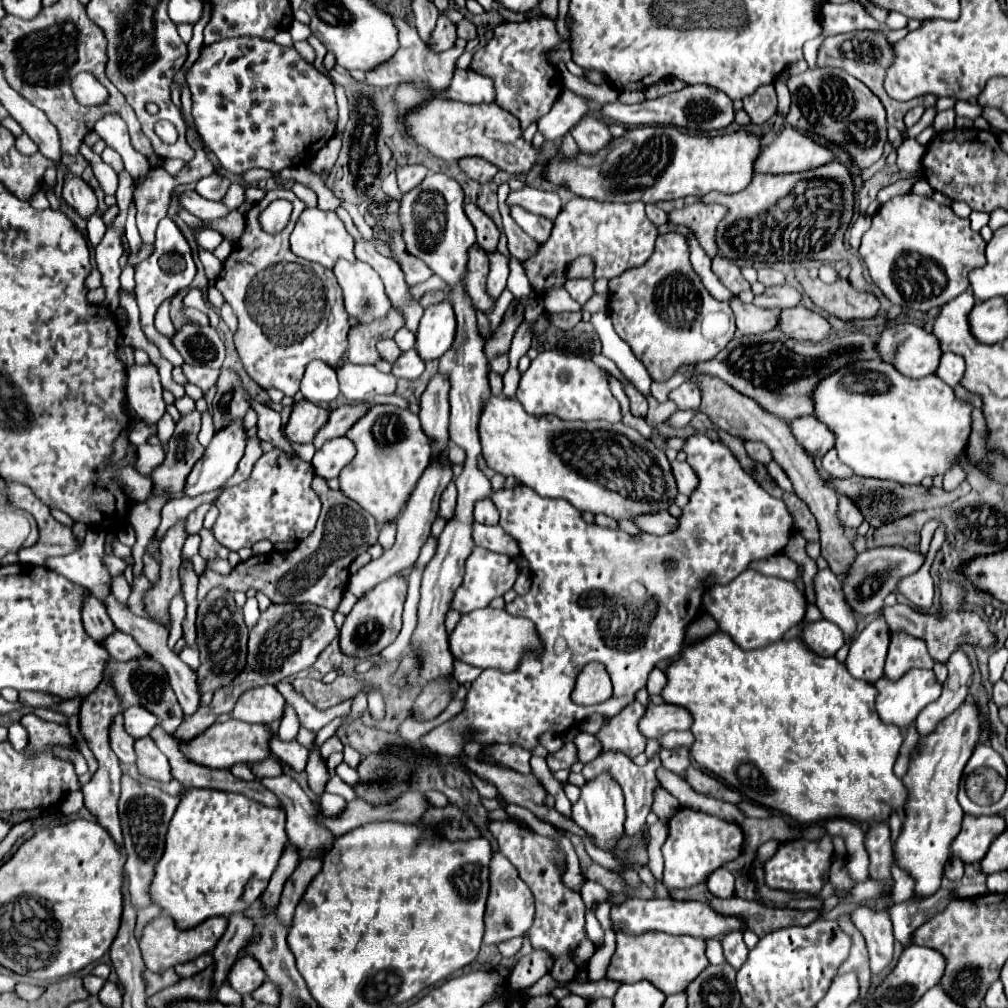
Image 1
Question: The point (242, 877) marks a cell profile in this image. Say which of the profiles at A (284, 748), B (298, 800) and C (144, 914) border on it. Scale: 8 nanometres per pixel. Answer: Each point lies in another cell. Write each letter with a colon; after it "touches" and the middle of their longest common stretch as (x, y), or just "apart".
A: apart
B: touches (285, 826)
C: touches (157, 905)

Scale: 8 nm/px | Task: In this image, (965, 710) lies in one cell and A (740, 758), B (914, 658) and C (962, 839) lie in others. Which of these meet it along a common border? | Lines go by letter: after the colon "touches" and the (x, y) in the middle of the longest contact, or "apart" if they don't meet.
A: touches (906, 796)
B: apart
C: touches (956, 834)

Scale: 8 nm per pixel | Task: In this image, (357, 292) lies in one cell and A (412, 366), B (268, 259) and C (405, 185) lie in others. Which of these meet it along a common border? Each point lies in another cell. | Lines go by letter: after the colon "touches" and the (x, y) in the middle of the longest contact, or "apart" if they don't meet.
A: apart
B: touches (342, 292)
C: apart

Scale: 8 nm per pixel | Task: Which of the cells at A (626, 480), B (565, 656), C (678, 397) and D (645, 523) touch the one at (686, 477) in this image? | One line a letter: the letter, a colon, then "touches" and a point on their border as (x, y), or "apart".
A: touches (673, 476)
B: touches (695, 474)
C: apart
D: apart

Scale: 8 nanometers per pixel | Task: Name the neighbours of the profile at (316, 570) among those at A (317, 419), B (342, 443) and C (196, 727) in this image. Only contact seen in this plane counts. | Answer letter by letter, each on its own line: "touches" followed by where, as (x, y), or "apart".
A: apart
B: touches (321, 477)
C: touches (304, 603)

